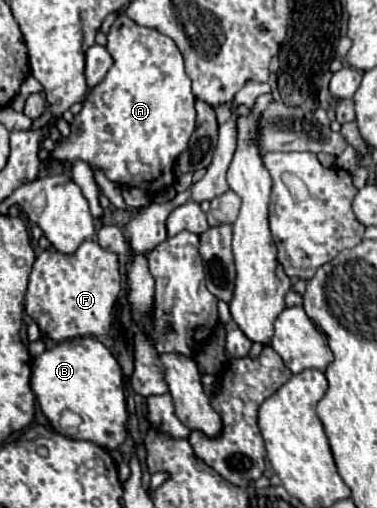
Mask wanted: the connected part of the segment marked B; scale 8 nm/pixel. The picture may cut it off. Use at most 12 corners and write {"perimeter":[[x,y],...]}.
{"perimeter":[[97,338],[35,358],[31,388],[61,432],[113,450],[127,436],[119,362]]}

